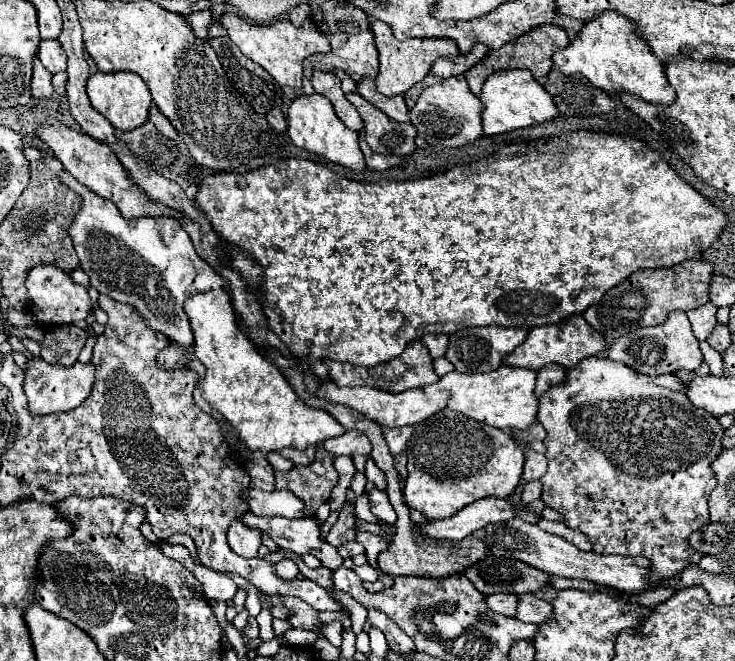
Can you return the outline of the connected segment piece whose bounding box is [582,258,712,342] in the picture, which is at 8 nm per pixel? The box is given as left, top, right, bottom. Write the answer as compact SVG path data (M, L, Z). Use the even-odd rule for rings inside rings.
M704 258L686 260L670 268L638 270L622 284L608 290L602 302L590 306L582 316L594 330L598 330L608 342L612 342L638 328L662 324L668 318L668 314L674 310L688 312L692 308L706 304L710 300L708 298L710 278L712 278L712 264Z

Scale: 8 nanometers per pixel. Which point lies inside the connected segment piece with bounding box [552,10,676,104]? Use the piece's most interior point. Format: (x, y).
(608, 50)

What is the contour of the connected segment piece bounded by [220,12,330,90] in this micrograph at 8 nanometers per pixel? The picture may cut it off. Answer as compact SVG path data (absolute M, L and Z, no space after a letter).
M226 12L220 18L220 24L224 24L224 28L228 30L228 36L242 50L244 56L260 64L280 86L290 86L294 90L302 88L304 58L330 50L330 42L314 24L304 24L302 28L296 28L288 18L282 18L282 20L276 20L274 24L258 26L258 24L250 24L246 18L234 12Z

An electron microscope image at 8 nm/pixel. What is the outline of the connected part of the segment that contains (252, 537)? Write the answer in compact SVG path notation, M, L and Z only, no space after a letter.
M238 518L234 524L230 524L228 528L228 544L230 548L246 558L254 558L258 556L258 548L262 544L262 538L258 534L258 530L246 530L246 526L242 526L242 520Z

